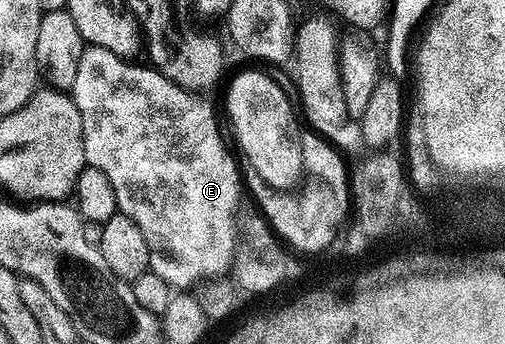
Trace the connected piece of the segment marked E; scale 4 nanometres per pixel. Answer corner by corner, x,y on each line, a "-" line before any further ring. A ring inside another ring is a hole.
85,46
81,49
81,57
77,63
77,69
75,70
75,82
71,89
71,95
75,106
79,109
79,118
83,124
83,150
85,151
85,162
86,165
95,170
101,170
103,174
107,176
108,181
111,182
111,186
115,190
115,202
117,203
117,210
122,212
127,218
131,218
131,222
135,222
135,226
139,226
139,230
143,232
146,238
146,242
149,244
149,267
155,274
159,274
159,278
163,278
163,282
167,282
169,287
174,290
189,290
192,284
200,285
202,282
212,282
218,278
224,277
227,273
234,267
234,252
237,250
238,241
238,221
233,220
233,215
237,212
237,203
241,200
241,192
243,196
243,176
239,171
239,164
229,157
229,152
225,149
225,144
221,141
221,132
217,129
217,120
213,117
213,108
209,104
204,104
204,99
198,98
194,93
189,92
185,88
180,88
175,82
171,82
162,72
158,72
156,68
152,66
144,66
145,68
140,68
139,65
133,64
137,62
130,62
128,59
111,54
111,50
103,50
102,48
94,48
92,46

